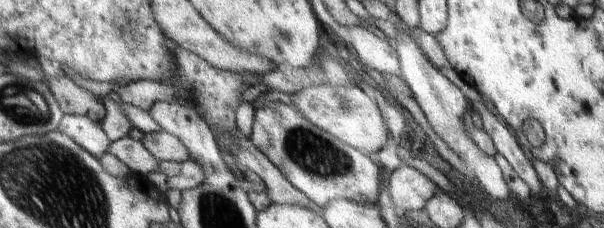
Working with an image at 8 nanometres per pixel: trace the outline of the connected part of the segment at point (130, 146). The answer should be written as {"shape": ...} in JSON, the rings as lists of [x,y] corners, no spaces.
{"shape":[[[127,136],[113,142],[109,153],[125,163],[132,173],[159,172],[159,160],[145,147],[142,141]]]}

